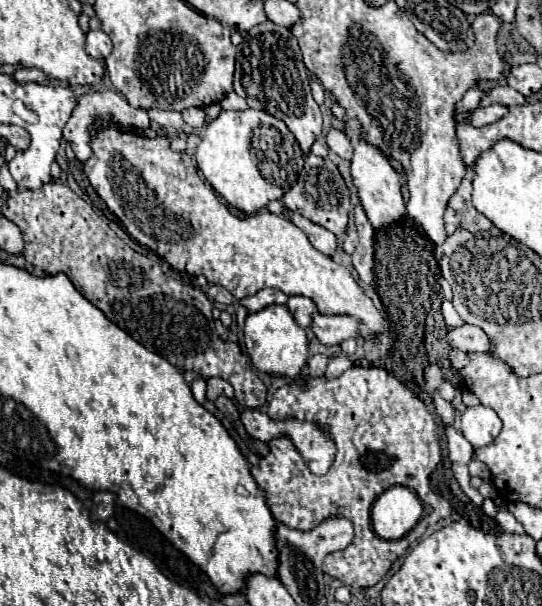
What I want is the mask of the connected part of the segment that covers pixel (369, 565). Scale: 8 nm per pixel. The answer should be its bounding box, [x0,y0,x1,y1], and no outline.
[251,367,451,587]

